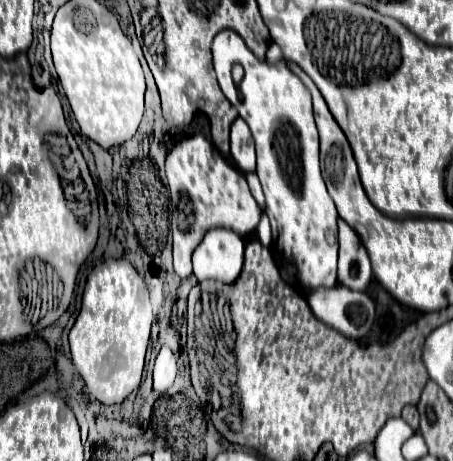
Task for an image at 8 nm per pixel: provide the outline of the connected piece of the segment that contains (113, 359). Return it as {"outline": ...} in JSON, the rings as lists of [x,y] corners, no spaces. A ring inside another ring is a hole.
{"outline":[[[107,259],[89,273],[81,311],[69,331],[69,345],[71,361],[93,399],[117,405],[139,387],[153,321],[147,285],[127,259]]]}

